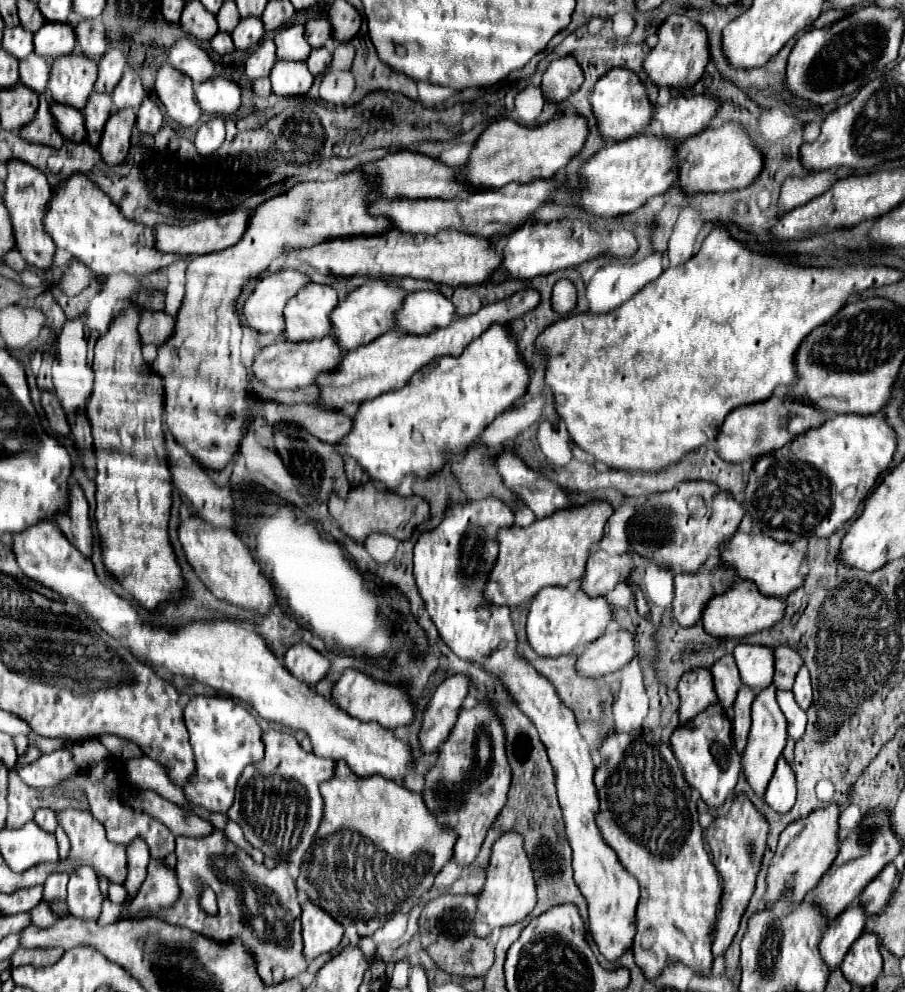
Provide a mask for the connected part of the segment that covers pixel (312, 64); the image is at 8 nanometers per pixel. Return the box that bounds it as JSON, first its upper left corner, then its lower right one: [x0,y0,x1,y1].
[306,47,332,75]

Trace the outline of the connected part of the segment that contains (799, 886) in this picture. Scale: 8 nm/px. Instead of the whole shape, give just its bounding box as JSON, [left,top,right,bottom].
[760,803,840,909]

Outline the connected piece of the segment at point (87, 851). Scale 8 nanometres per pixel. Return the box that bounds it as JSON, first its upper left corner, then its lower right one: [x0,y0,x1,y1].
[58,809,128,883]

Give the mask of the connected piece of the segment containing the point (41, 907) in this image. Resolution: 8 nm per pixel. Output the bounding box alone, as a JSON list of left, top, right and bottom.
[32,903,58,929]

